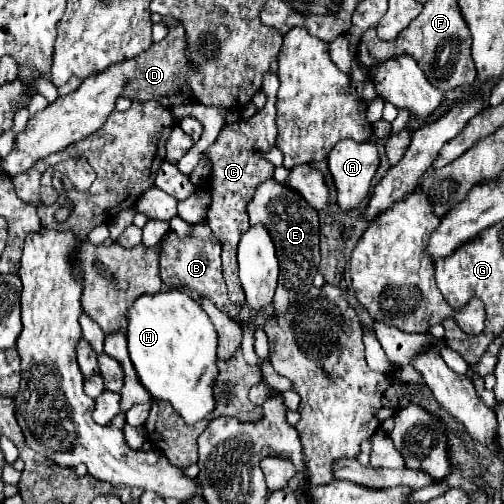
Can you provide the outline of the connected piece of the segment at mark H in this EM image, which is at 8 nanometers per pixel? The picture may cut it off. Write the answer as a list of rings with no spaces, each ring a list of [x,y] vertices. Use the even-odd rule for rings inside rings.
[[[174,288],[140,296],[128,310],[126,318],[130,360],[138,372],[140,384],[150,396],[170,402],[186,424],[196,424],[212,412],[216,406],[212,386],[218,376],[216,330],[200,304]]]

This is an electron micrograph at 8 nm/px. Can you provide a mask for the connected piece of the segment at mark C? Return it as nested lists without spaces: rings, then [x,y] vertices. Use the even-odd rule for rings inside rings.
[[[266,72],[266,78],[262,80],[262,90],[266,92],[268,100],[266,106],[258,112],[258,116],[252,116],[250,120],[238,120],[234,124],[228,124],[222,128],[218,140],[210,146],[210,164],[212,164],[212,178],[206,182],[208,190],[212,194],[212,204],[208,208],[206,222],[212,228],[214,236],[222,242],[222,268],[224,268],[224,280],[228,288],[228,296],[234,304],[244,302],[244,292],[238,280],[238,262],[236,262],[236,246],[240,236],[248,230],[248,214],[246,204],[252,198],[258,184],[268,180],[272,176],[274,166],[256,154],[254,150],[270,150],[276,144],[276,90],[278,90],[278,76],[272,72]]]

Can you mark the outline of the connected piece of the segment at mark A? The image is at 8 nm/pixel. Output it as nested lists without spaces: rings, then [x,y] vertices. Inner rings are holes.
[[[342,140],[338,142],[328,156],[328,170],[332,174],[334,186],[336,186],[336,204],[340,206],[340,210],[352,210],[356,208],[370,192],[370,182],[376,174],[380,160],[378,160],[378,146],[374,142],[364,142],[364,144],[356,144],[354,140]]]

